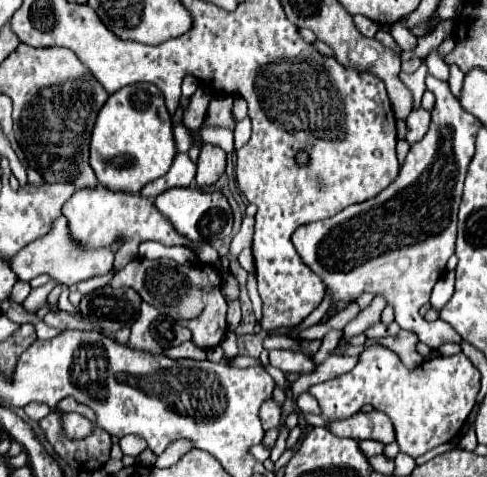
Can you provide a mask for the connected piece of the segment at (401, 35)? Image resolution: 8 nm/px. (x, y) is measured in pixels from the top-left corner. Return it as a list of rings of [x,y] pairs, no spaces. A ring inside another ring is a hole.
[[[398,22],[392,25],[391,35],[402,50],[411,50],[417,44],[417,38]]]

